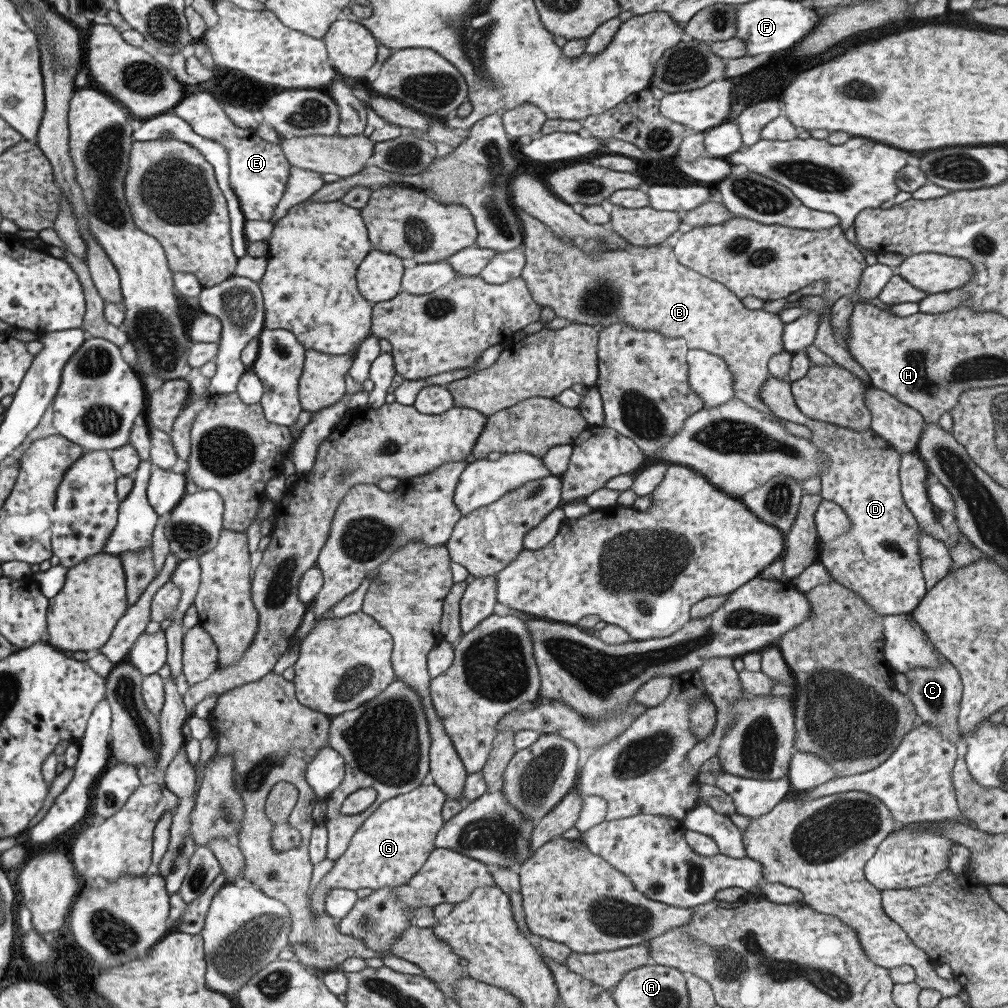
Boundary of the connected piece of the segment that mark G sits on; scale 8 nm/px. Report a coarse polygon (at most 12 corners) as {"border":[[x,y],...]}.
{"border":[[445,793],[378,804],[313,889],[399,887],[434,849]]}

